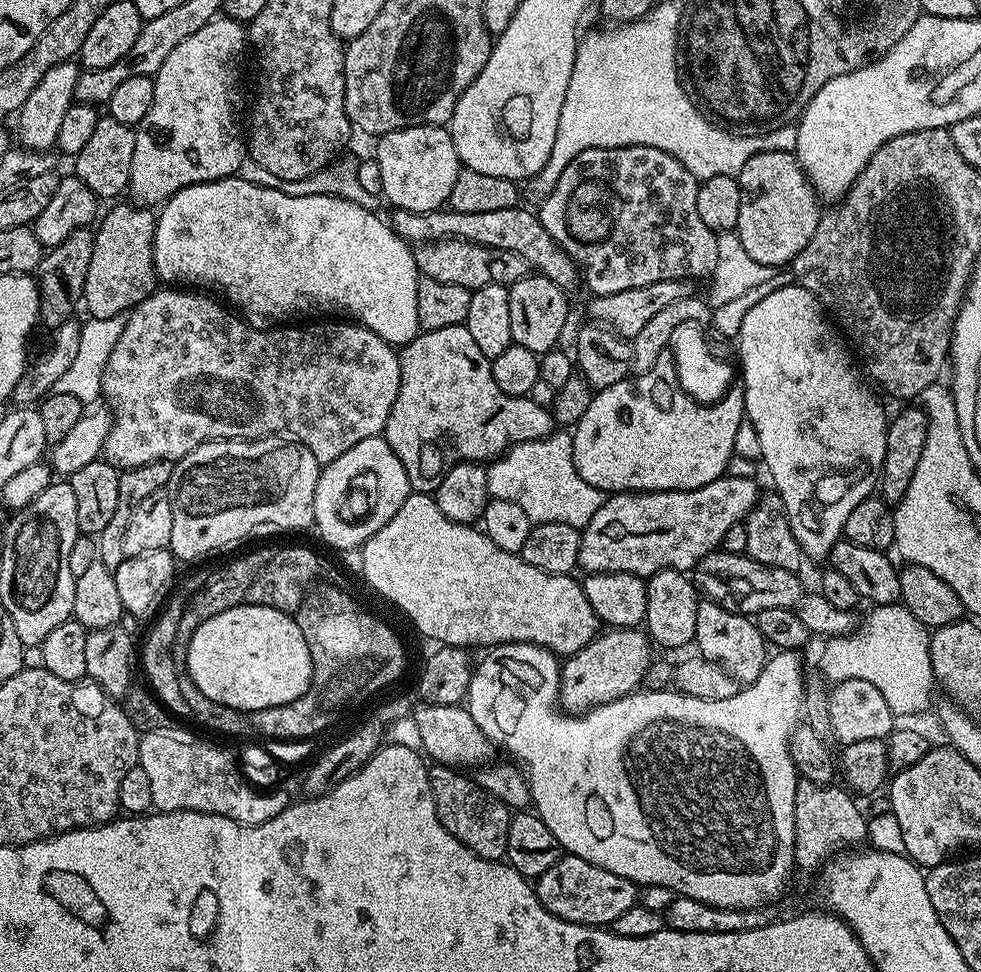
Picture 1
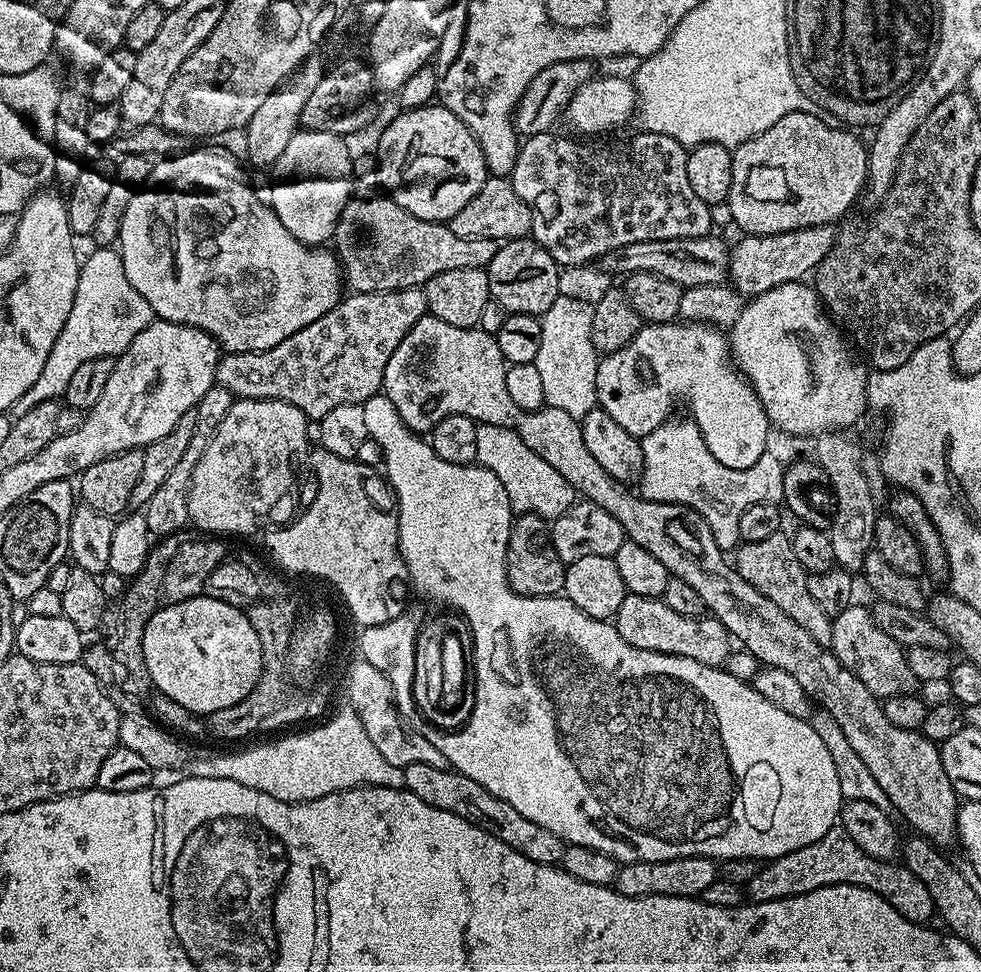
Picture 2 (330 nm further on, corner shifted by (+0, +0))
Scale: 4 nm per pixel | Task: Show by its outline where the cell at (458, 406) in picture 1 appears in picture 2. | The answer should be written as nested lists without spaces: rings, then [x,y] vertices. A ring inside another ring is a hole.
[[[425,315],[418,322],[414,322],[414,326],[406,334],[406,338],[402,338],[402,342],[398,346],[398,350],[394,350],[394,354],[390,354],[390,362],[386,362],[386,374],[384,375],[384,387],[382,389],[383,395],[390,398],[390,402],[394,402],[394,410],[398,410],[398,414],[402,418],[402,422],[406,422],[406,426],[410,431],[417,434],[428,434],[434,426],[438,426],[438,422],[442,422],[442,418],[447,416],[465,416],[471,420],[476,421],[477,424],[489,424],[490,426],[502,426],[503,428],[512,428],[518,435],[520,435],[526,442],[526,446],[530,446],[530,450],[534,450],[534,454],[538,454],[538,458],[542,458],[546,462],[550,462],[550,466],[554,466],[554,470],[558,470],[558,474],[562,474],[562,478],[566,478],[566,482],[570,482],[570,486],[576,489],[577,493],[585,500],[592,500],[598,506],[602,506],[602,510],[606,510],[606,514],[611,514],[616,521],[622,526],[625,537],[634,542],[638,542],[638,546],[643,546],[650,554],[654,554],[654,558],[658,558],[658,562],[662,562],[662,566],[666,566],[669,577],[677,576],[682,578],[682,582],[686,582],[692,589],[698,593],[698,598],[702,598],[705,609],[711,615],[716,617],[718,622],[722,622],[722,626],[726,626],[729,636],[743,651],[754,654],[754,658],[760,660],[761,665],[778,667],[780,670],[786,670],[802,686],[809,699],[815,702],[821,709],[828,711],[837,720],[838,725],[841,726],[844,735],[850,745],[853,746],[854,751],[866,762],[867,769],[874,776],[878,786],[885,791],[886,798],[889,799],[891,807],[894,809],[895,815],[905,820],[910,827],[913,828],[913,833],[919,834],[923,839],[937,845],[944,846],[957,839],[958,825],[956,823],[956,810],[958,807],[958,797],[954,786],[950,786],[950,778],[946,778],[946,770],[942,770],[942,758],[940,757],[940,750],[937,744],[932,740],[927,740],[924,737],[923,731],[911,732],[910,730],[901,730],[899,726],[894,726],[894,722],[890,722],[884,713],[883,703],[870,690],[866,690],[866,686],[862,686],[862,682],[858,682],[858,678],[846,666],[842,666],[842,662],[838,662],[838,658],[832,653],[831,647],[814,642],[814,638],[810,638],[810,634],[806,634],[806,630],[802,630],[802,626],[798,626],[798,622],[794,622],[794,618],[786,618],[786,614],[782,614],[782,610],[778,610],[778,606],[774,606],[774,602],[770,602],[770,598],[766,598],[766,594],[758,594],[758,590],[754,590],[754,586],[750,586],[750,582],[746,582],[746,578],[742,578],[742,574],[738,574],[738,570],[730,563],[729,557],[718,546],[718,542],[714,542],[714,534],[710,530],[708,521],[703,520],[693,508],[687,508],[681,504],[667,504],[666,502],[654,502],[648,500],[645,496],[637,494],[629,485],[618,482],[614,478],[610,478],[610,474],[606,474],[606,470],[602,470],[602,466],[591,455],[590,450],[586,447],[586,441],[582,439],[582,430],[580,429],[580,420],[575,416],[571,416],[566,410],[558,410],[557,408],[549,408],[547,406],[539,408],[536,412],[523,412],[522,409],[516,405],[510,398],[510,393],[506,390],[506,370],[508,364],[505,361],[502,350],[498,350],[498,342],[495,335],[491,332],[481,332],[479,327],[475,328],[459,328],[458,326],[450,326],[450,322],[442,322],[438,318],[430,315]]]

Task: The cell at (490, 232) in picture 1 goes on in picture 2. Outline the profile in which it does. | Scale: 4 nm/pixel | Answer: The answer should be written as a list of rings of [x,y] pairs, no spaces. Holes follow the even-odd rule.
[[[387,194],[360,195],[349,200],[342,210],[334,237],[336,259],[340,262],[343,279],[352,292],[393,292],[403,288],[419,288],[430,278],[434,278],[434,274],[442,274],[442,270],[487,269],[490,258],[494,258],[497,241],[486,238],[458,238],[458,234],[454,234],[454,230],[450,230],[447,223],[418,218],[402,210],[402,206],[398,206],[398,202],[394,202]]]

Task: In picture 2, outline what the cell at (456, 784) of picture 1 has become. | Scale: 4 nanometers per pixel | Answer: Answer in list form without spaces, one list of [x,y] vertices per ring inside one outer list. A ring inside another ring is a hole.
[[[414,762],[404,768],[404,791],[414,794],[414,798],[422,798],[429,806],[438,806],[438,810],[450,810],[450,814],[458,814],[458,818],[466,818],[466,822],[474,822],[482,830],[494,834],[494,838],[502,838],[506,846],[518,850],[530,862],[539,864],[559,865],[564,857],[566,847],[564,841],[558,838],[558,834],[550,834],[546,826],[538,826],[538,822],[530,822],[510,802],[502,802],[486,786],[478,786],[474,778],[466,778],[466,774],[457,772],[451,767],[446,770],[438,770],[438,766],[426,766],[426,762]]]

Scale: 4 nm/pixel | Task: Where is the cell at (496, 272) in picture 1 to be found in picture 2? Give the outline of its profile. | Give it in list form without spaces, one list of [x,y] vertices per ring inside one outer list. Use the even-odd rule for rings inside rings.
[[[716,234],[699,236],[698,238],[670,238],[669,240],[647,240],[646,242],[630,242],[626,246],[616,248],[601,256],[598,264],[609,274],[624,272],[649,272],[658,278],[666,278],[682,289],[707,284],[722,284],[728,280],[729,245],[723,244]]]

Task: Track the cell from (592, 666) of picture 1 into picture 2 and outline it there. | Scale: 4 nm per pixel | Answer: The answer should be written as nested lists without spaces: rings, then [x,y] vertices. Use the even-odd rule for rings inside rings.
[[[629,594],[622,598],[622,606],[618,606],[614,623],[618,634],[622,634],[630,646],[638,646],[638,650],[654,650],[682,658],[694,658],[694,662],[702,662],[702,666],[721,667],[734,651],[732,637],[726,626],[722,626],[722,622],[718,622],[715,616],[677,614],[675,610],[670,610],[670,606],[666,606],[662,598],[642,598]]]

